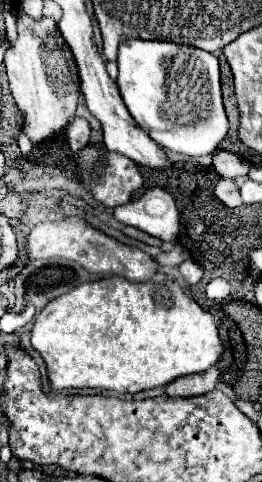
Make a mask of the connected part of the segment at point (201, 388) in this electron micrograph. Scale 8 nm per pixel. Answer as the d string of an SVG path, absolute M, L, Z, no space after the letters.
M212 366L206 372L176 378L166 386L166 396L170 398L192 398L192 396L202 396L208 394L216 388L218 382L218 368Z

